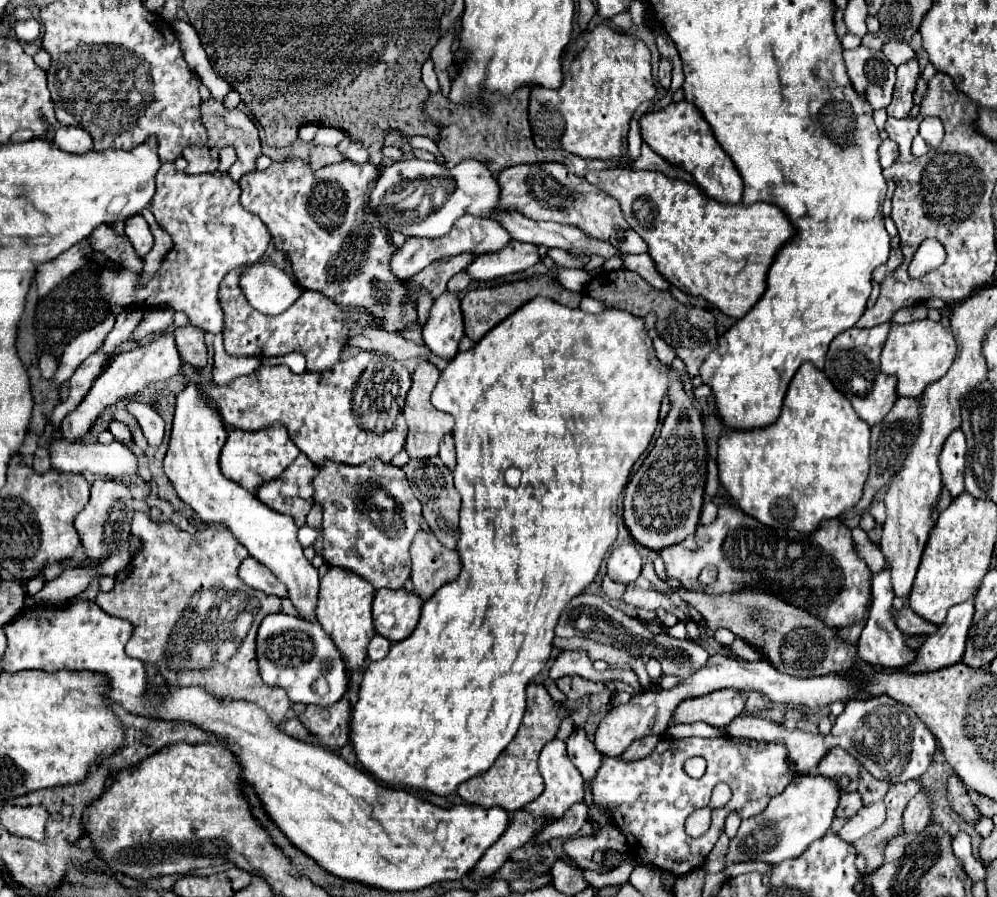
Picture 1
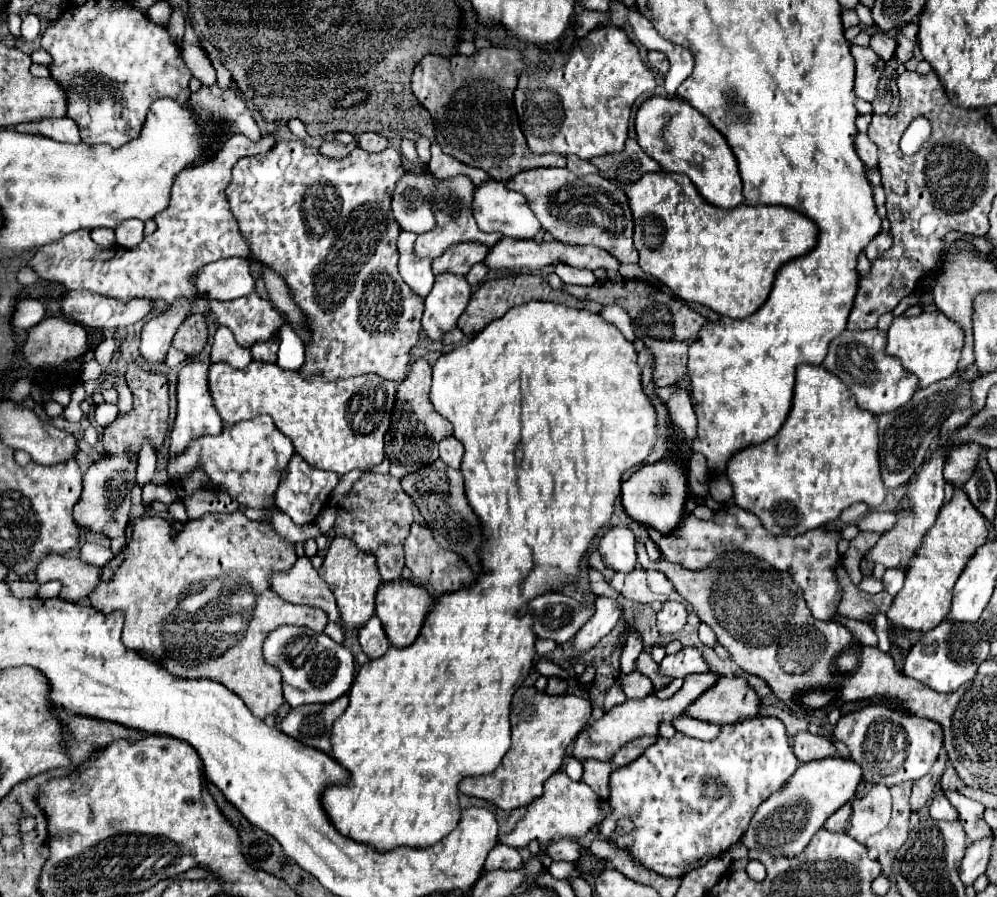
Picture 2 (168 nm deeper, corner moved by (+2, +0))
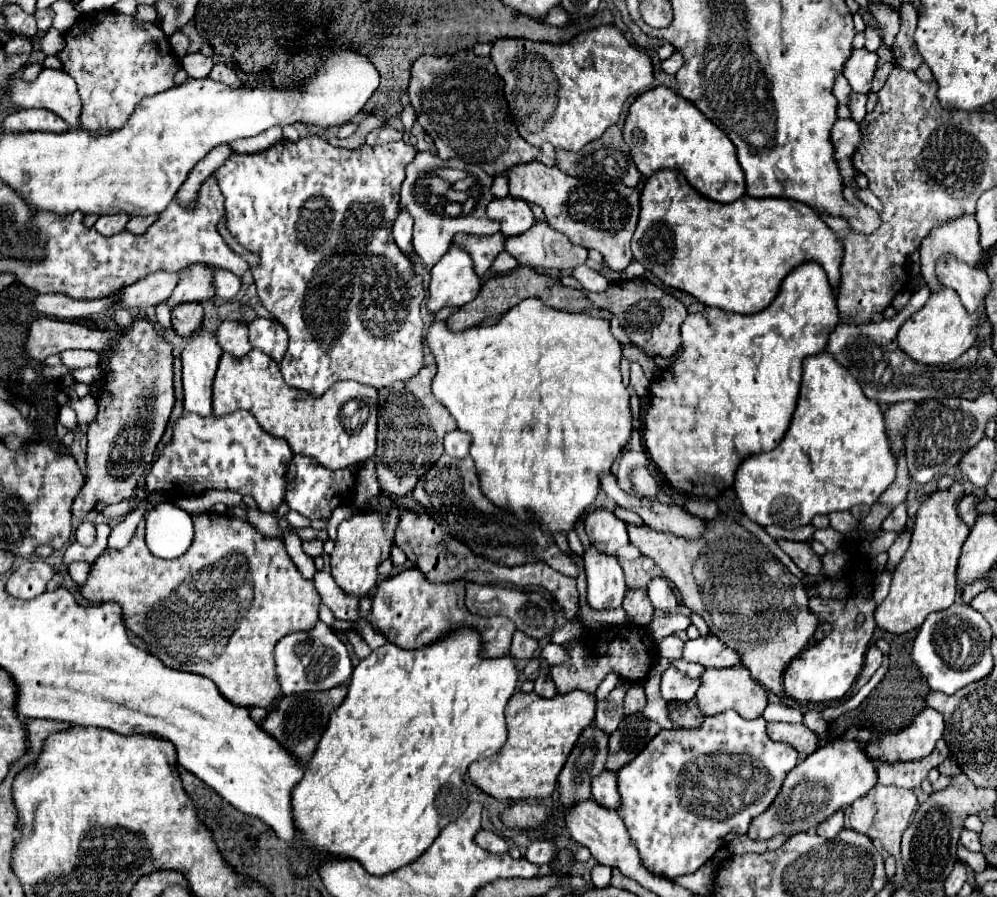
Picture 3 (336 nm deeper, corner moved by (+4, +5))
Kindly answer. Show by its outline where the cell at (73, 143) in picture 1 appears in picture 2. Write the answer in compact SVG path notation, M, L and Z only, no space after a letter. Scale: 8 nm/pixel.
M48 118L42 122L30 122L30 124L18 124L14 126L16 132L40 132L46 138L52 138L56 142L66 144L78 144L80 132L74 120L70 118Z

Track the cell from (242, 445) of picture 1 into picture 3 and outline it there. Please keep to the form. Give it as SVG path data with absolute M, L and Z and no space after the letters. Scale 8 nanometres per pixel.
M234 411L234 413L224 415L224 417L216 417L216 415L200 417L200 415L196 415L196 413L182 413L182 415L176 419L176 423L174 423L174 435L172 435L172 437L174 437L174 439L160 451L160 455L158 455L158 459L154 461L150 473L146 475L146 485L144 485L146 493L170 491L170 489L182 489L182 491L188 491L188 493L200 493L200 491L208 491L208 489L238 491L240 495L250 495L250 497L256 501L256 505L258 505L260 511L276 511L276 509L284 503L284 495L286 495L286 469L288 469L288 465L290 465L294 453L292 453L292 449L288 447L288 443L286 443L284 439L276 439L276 437L264 433L264 429L260 429L260 425L258 425L256 419L252 417L252 413L248 413L248 411Z

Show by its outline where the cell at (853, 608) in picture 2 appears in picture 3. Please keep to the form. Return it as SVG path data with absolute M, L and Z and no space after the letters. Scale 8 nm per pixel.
M776 539L778 547L808 575L820 573L820 557L810 549L810 543L794 543L786 539Z

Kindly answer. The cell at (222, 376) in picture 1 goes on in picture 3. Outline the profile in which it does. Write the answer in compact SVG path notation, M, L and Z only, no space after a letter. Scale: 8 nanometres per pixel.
M222 321L222 325L216 331L216 337L222 349L236 357L242 357L250 351L248 325L242 321Z

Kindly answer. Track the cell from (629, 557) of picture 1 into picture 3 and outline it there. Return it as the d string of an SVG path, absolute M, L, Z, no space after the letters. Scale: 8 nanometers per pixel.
M596 507L586 515L586 533L596 549L608 555L616 555L622 545L628 545L626 523L620 521L612 511Z

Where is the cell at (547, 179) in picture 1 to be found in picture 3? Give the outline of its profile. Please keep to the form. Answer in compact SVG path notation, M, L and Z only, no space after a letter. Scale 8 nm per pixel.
M522 163L508 175L510 195L528 201L530 205L544 207L546 221L568 235L568 239L586 249L596 249L608 269L620 271L632 261L630 239L638 223L640 211L640 189L626 187L620 183L602 181L580 181L560 173L556 167L540 163Z

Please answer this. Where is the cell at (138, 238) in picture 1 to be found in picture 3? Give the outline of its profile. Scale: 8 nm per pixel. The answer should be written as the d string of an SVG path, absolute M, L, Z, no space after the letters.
M114 213L114 215L100 215L98 221L94 223L94 229L100 233L100 235L114 235L114 233L120 233L124 231L126 223L128 223L128 215L124 213Z

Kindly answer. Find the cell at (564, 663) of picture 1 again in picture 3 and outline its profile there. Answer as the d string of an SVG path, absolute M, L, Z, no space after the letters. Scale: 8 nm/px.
M596 547L584 549L582 559L588 579L588 605L598 611L620 607L626 593L626 583L618 559L598 551Z

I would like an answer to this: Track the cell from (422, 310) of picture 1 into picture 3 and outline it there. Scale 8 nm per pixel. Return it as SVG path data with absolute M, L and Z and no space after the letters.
M400 209L396 221L394 221L394 227L392 227L392 235L394 235L394 241L396 245L408 255L412 251L412 217L406 209Z

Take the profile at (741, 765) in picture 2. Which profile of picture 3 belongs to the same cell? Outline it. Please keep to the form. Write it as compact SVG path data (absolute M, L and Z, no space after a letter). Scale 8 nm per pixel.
M722 711L704 719L704 725L696 733L684 733L684 729L660 731L636 761L624 765L618 771L618 789L622 795L620 817L624 819L628 833L644 861L644 865L666 879L678 875L690 875L714 853L728 845L738 835L746 835L752 817L762 815L782 789L784 777L796 767L798 753L788 743L774 743L766 737L766 721L762 717L746 721L736 711Z

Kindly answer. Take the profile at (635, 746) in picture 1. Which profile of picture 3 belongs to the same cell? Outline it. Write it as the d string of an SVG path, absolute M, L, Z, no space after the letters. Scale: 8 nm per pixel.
M642 713L624 717L620 727L610 735L606 769L616 773L628 765L648 743L648 719Z

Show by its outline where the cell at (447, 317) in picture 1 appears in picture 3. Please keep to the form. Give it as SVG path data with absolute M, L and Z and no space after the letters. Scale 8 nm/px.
M452 243L444 257L432 267L428 311L436 315L448 305L466 305L480 293L480 277L474 271L474 263L468 253Z

